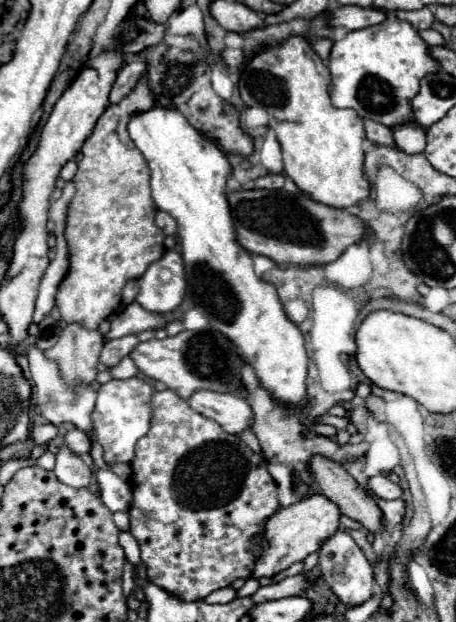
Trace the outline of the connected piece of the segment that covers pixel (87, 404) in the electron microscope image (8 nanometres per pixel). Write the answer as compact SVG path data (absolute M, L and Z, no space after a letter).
M17 346L17 351L25 351L29 358L29 368L31 368L31 376L33 382L37 386L37 394L35 394L35 404L41 410L41 414L51 422L51 424L73 424L75 428L83 430L83 432L91 432L91 412L95 408L95 392L89 386L77 386L75 390L71 390L59 376L59 368L53 360L45 358L43 352L37 346Z

